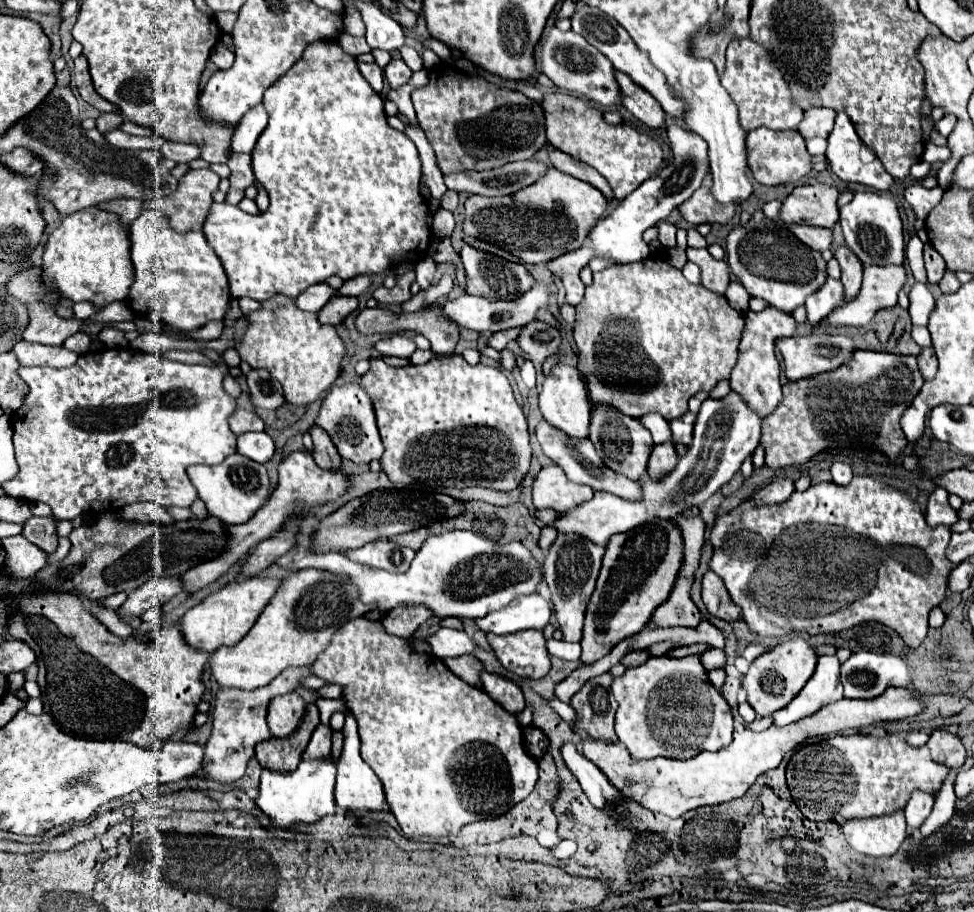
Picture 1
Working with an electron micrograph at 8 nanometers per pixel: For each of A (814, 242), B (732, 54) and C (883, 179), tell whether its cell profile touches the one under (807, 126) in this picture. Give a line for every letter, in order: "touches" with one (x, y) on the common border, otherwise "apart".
A: apart
B: touches (801, 120)
C: touches (833, 125)

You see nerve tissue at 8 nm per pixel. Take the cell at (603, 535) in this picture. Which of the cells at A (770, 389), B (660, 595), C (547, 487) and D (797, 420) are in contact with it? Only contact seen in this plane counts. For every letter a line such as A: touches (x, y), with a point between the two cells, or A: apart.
A: touches (747, 402)
B: touches (640, 525)
C: touches (581, 503)
D: touches (761, 429)

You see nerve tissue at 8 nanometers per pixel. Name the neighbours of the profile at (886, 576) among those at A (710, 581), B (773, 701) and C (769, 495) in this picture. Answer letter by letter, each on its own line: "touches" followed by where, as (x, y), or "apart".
A: touches (726, 592)
B: touches (795, 633)
C: touches (773, 503)

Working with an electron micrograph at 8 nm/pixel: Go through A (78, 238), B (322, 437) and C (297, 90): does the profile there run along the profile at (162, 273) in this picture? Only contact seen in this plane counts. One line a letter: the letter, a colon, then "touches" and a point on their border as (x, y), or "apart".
A: touches (131, 261)
B: apart
C: touches (219, 260)

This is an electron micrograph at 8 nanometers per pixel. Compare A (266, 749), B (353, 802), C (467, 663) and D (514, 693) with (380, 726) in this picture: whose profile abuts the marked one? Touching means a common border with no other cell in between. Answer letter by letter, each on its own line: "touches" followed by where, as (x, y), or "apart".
A: apart
B: touches (363, 758)
C: touches (458, 676)
D: touches (497, 702)

